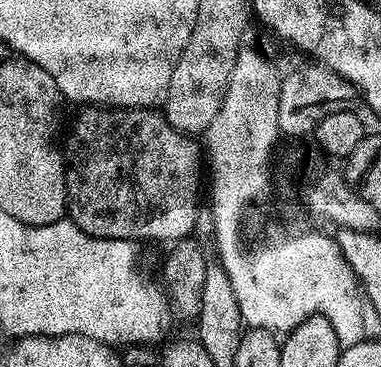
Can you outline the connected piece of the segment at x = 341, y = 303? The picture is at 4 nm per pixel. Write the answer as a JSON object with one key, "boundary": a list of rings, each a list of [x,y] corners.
{"boundary":[[[303,233],[303,243],[295,243],[287,259],[283,259],[283,255],[267,255],[267,259],[243,259],[243,255],[239,255],[239,247],[222,247],[219,253],[229,281],[233,285],[233,294],[237,297],[237,309],[241,309],[241,317],[248,328],[260,327],[272,333],[290,333],[306,321],[308,316],[323,315],[329,321],[329,325],[333,325],[333,333],[337,333],[340,348],[364,342],[365,299],[349,261],[345,259],[338,242],[330,237],[330,234],[323,233],[320,239],[308,239]]]}

